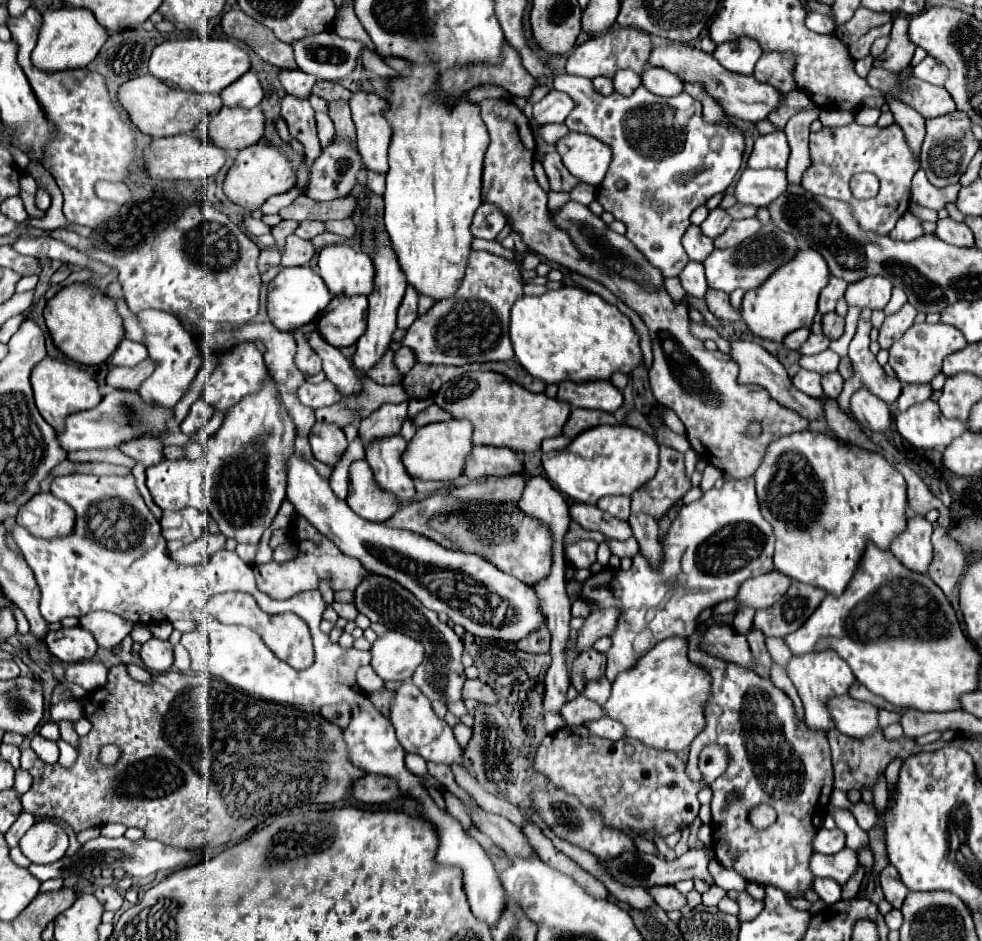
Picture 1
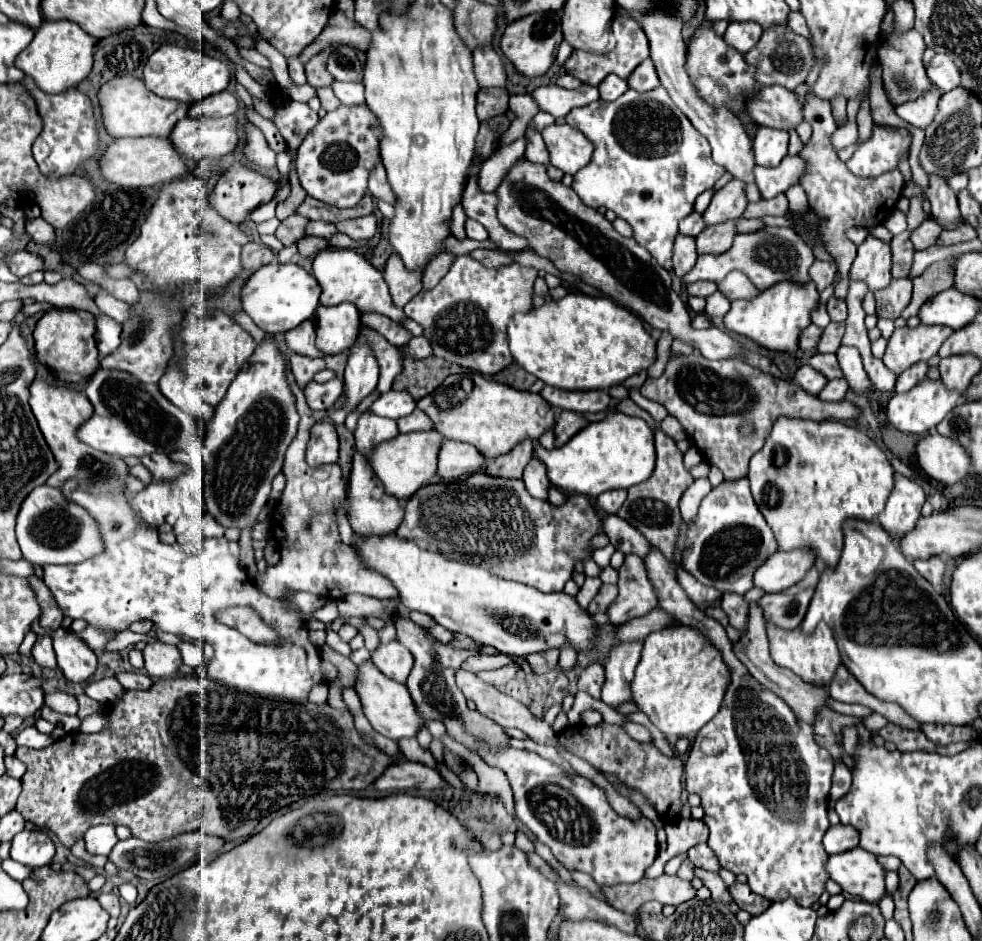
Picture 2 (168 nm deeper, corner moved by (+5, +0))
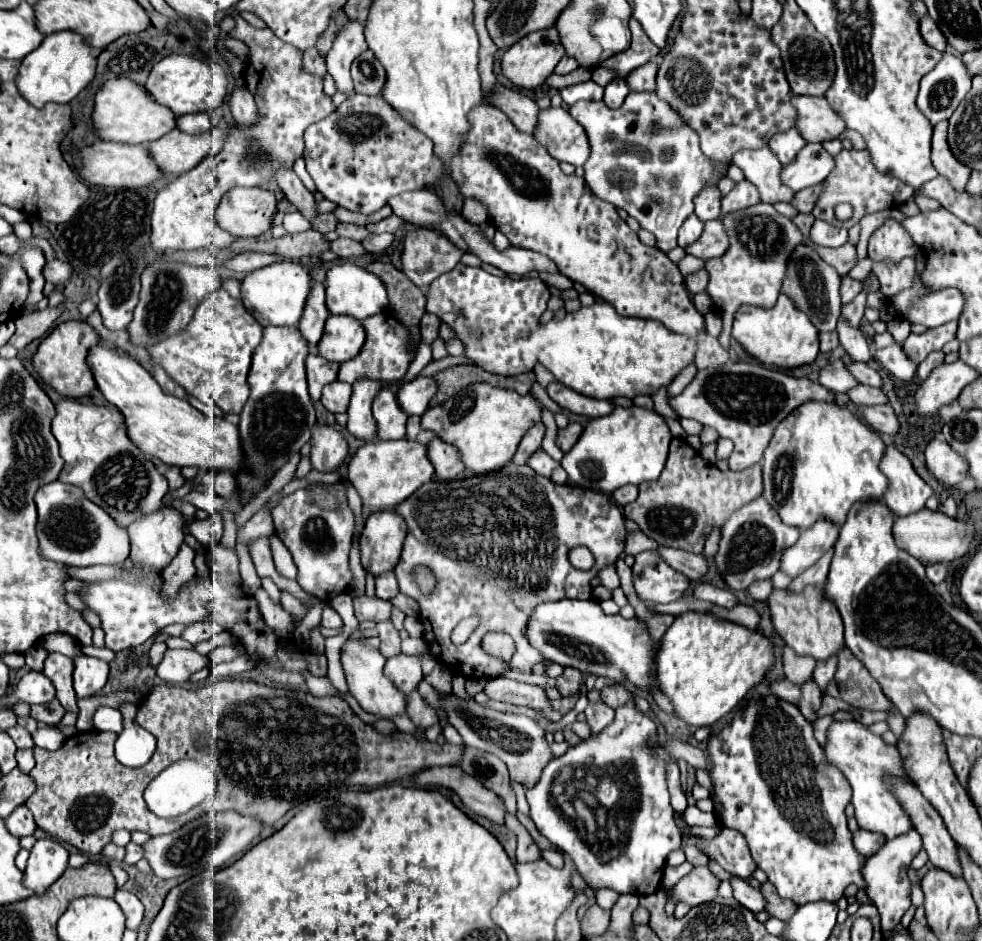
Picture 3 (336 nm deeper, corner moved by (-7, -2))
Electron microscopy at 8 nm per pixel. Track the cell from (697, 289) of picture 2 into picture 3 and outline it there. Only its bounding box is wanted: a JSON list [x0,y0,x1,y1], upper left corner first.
[686,270,708,294]

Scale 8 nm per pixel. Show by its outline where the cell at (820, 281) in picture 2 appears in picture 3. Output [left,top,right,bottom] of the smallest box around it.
[808,242,856,276]

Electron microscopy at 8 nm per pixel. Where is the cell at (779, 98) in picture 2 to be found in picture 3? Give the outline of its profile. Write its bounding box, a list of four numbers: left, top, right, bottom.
[792,96,844,142]

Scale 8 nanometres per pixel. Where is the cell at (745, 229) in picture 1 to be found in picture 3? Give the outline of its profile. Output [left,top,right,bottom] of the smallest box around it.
[686,220,728,260]

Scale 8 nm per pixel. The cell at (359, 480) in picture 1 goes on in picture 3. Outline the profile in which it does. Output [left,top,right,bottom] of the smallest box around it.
[360,510,406,576]

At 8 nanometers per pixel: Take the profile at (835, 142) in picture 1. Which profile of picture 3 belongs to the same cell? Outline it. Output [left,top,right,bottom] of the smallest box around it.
[814,150,914,228]

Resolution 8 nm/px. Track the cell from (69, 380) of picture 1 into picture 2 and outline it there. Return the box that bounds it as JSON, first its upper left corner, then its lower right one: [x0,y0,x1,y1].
[30,378,130,494]

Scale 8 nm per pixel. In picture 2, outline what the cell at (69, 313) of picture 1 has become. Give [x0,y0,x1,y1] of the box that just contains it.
[34,310,98,384]

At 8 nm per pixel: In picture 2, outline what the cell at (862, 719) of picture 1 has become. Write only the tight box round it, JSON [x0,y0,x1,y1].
[734,608,828,724]

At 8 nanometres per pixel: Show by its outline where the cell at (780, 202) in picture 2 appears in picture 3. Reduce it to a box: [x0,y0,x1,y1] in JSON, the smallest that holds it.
[790,184,820,214]

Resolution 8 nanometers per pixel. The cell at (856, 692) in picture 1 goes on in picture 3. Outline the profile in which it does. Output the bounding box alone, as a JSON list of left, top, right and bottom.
[828,648,892,710]

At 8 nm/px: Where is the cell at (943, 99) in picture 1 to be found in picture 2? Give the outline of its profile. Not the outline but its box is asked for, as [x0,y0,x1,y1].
[878,30,932,106]

